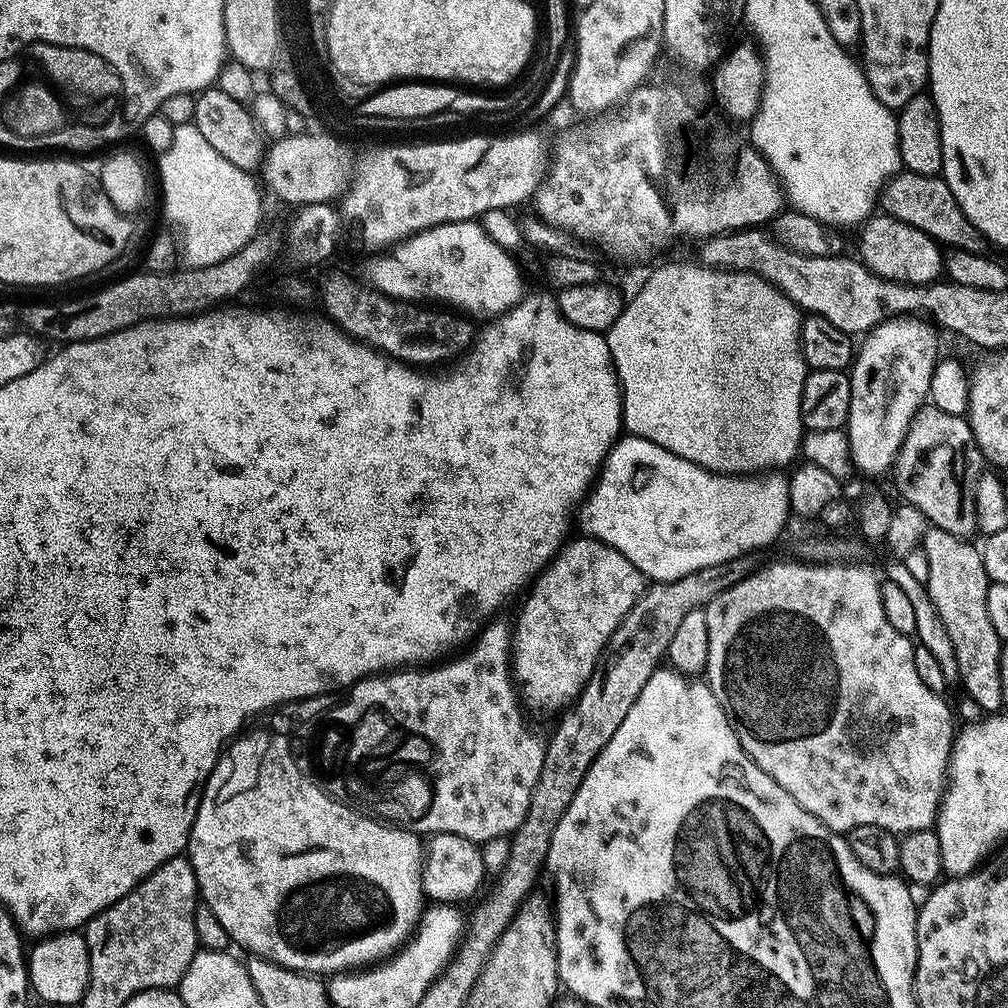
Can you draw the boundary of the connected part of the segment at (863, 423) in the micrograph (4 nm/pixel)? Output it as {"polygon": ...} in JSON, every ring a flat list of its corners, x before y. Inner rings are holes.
{"polygon":[[901,314,891,320,883,320,878,327,863,337,864,345,859,345,850,365,852,393,850,394,850,414,846,431,852,462,857,469,865,468,868,472,884,472,896,463,896,454,904,440,906,430,918,409,928,400,930,378,936,369,937,361,928,353,928,328,915,315]]}

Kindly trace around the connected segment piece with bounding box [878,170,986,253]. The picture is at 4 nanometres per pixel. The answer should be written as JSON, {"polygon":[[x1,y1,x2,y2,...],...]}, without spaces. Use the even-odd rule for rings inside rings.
{"polygon":[[901,170,885,184,883,192,880,193,878,204,883,215,893,216,896,220,901,220,922,230,941,245,949,246,951,249,964,248,968,252,983,253,985,251,984,237,970,222,970,218,966,218,966,214,962,214,962,210,943,175,927,176]]}

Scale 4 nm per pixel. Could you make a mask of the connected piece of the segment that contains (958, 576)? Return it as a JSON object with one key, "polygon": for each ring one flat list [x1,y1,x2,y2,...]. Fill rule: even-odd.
{"polygon":[[925,527,922,546,930,562,926,587,932,599,932,608,952,643,952,656,956,659,956,668,960,671,960,680,969,698,981,708,981,713,996,714,1005,703,1000,677,1002,642,998,634,994,634,990,614,986,614,986,594,990,581,980,557,980,548,972,545,972,542,941,528]]}

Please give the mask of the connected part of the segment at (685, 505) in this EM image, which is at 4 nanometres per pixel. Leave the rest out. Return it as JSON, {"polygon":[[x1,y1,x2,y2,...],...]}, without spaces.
{"polygon":[[631,434,625,435,622,439,618,440,616,444,613,445,611,452,608,455,608,459,605,461,601,478,599,479,598,485,592,501,591,498,587,501,588,504,588,526,592,530,591,535,595,537,595,539,599,540,604,544,608,544,614,550,618,550,625,556,626,558,630,558,630,562,634,562,634,566,638,566,638,570,643,574,649,581,652,582,663,582,665,580,677,580,678,578,682,578,686,574,694,574,694,570,702,570,706,566,714,566,715,564,721,564,722,562,726,562,727,560,738,560,741,559,745,554,752,554,748,552,752,552,755,548,764,548,768,543,771,542,772,539,775,538,776,535,779,534,780,531,784,528,784,523,787,522,788,516,790,517,790,509,791,509,791,498,790,498,790,488,789,488,789,477,787,475,780,473,783,471,780,470,772,470,767,474,721,474,719,472,708,472,702,466,698,466,694,462,690,462,686,458,678,458,675,456,673,452,670,450,666,450,662,446,658,446,654,442,650,442,649,440,644,440,640,436,634,436]]}

